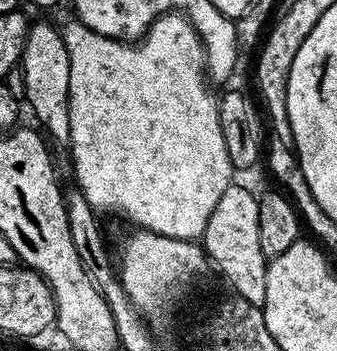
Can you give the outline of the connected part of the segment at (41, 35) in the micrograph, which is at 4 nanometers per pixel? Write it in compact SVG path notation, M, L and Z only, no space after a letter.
M33 23L26 34L18 68L24 71L22 96L36 115L35 123L53 145L56 143L58 147L67 149L70 145L70 54L62 32L52 24Z

